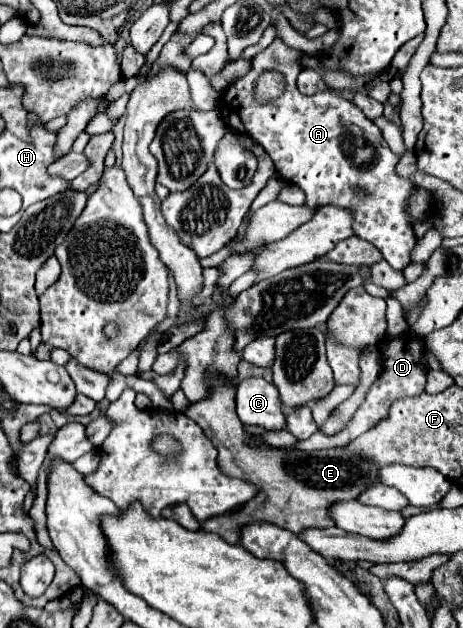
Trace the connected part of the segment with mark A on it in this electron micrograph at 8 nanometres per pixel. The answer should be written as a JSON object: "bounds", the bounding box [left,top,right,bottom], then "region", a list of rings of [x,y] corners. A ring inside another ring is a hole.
{"bounds":[219,37,417,271],"region":[[[275,37],[267,49],[253,57],[249,73],[223,91],[219,99],[221,117],[227,127],[249,135],[269,153],[277,173],[305,191],[307,207],[329,203],[349,207],[355,215],[355,235],[373,243],[393,269],[403,271],[409,265],[411,251],[417,243],[405,213],[405,201],[413,191],[413,185],[395,175],[399,157],[385,145],[379,127],[369,121],[349,99],[345,99],[341,91],[323,89],[315,95],[299,93],[295,79],[303,71],[301,57],[303,51],[297,51],[285,45],[281,37]],[[263,69],[281,71],[287,87],[285,93],[273,103],[257,105],[257,109],[253,109],[249,95],[253,91],[255,77]]]}

